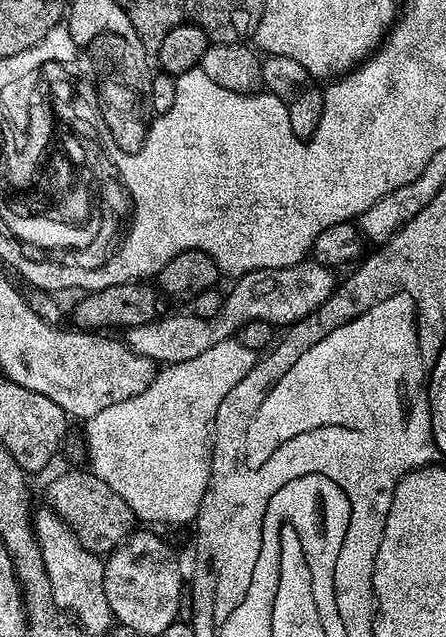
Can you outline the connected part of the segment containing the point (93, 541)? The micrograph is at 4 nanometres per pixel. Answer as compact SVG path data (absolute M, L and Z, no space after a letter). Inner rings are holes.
M86 468L83 469L71 469L53 478L47 489L46 504L74 531L86 549L106 555L127 540L133 529L133 514L129 503L125 503L125 499L121 499L121 495L117 495L109 483Z

